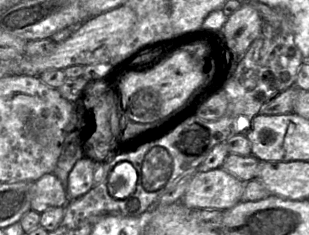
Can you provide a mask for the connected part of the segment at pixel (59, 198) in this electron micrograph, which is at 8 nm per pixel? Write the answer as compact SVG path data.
M45 174L34 181L31 187L31 210L41 214L53 207L65 207L68 203L66 189L53 174Z

